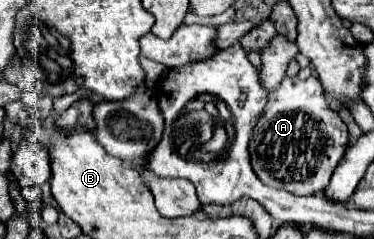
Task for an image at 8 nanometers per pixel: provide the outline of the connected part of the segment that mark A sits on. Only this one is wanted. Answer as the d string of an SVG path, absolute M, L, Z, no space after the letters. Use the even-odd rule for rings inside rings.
M285 76L253 128L249 142L251 164L257 178L271 186L289 190L291 194L313 196L327 188L333 170L347 150L347 126L329 106L323 88L315 76L307 80Z

